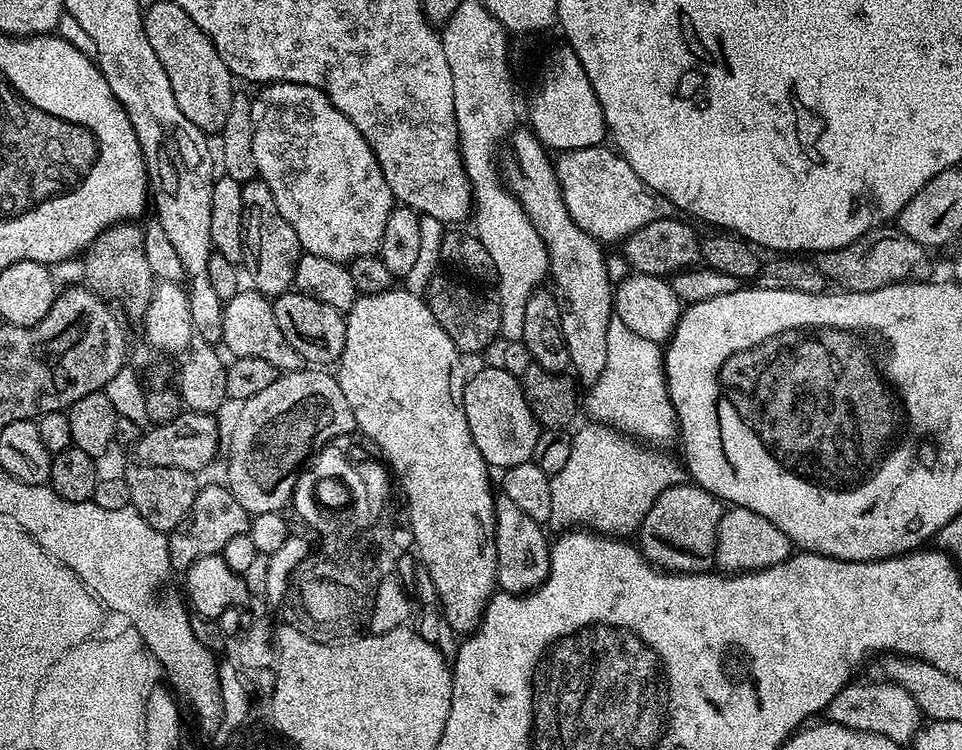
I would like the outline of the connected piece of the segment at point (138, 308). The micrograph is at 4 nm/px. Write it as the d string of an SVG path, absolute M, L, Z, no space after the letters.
M136 222L111 224L83 253L83 283L105 301L117 300L130 315L143 317L151 300L154 277L144 253L144 229Z

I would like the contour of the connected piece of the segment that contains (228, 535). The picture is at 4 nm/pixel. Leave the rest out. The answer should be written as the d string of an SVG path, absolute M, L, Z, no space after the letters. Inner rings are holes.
M212 484L206 487L203 485L197 491L187 518L167 535L173 571L180 572L188 569L204 553L223 553L230 539L251 531L251 517L251 513L246 511L225 485ZM216 496L228 496L228 500L232 500L232 504L240 508L240 512L232 512L232 508L228 508L228 504L220 504ZM236 520L240 520L240 524L236 524ZM232 524L236 524L236 528L232 528Z

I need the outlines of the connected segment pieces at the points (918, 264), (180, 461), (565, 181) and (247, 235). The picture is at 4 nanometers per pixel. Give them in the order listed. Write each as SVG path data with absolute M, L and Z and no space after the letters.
M881 226L856 239L850 246L817 252L814 259L818 270L822 270L825 281L832 283L833 280L837 289L845 292L869 292L911 280L927 281L928 271L932 268L928 256L927 249L914 242L908 235L902 234L898 228Z
M181 411L180 415L172 420L156 422L152 429L145 431L138 438L136 445L130 450L135 463L146 466L170 466L174 470L186 470L193 474L200 474L203 468L212 464L216 451L221 451L222 436L216 425L217 417L207 412Z
M601 144L561 153L555 161L556 177L563 201L575 224L601 243L622 242L650 222L669 220L676 212L673 203L646 186L633 167L615 149Z
M262 179L248 180L240 185L242 190L242 230L244 231L244 259L242 268L252 275L251 287L262 296L275 298L293 287L296 278L296 264L300 261L302 249L294 226L278 214L278 202L270 194L270 186Z

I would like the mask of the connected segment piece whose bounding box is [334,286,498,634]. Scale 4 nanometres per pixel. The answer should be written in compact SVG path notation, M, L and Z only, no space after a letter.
M393 286L382 294L370 294L369 296L357 295L356 301L346 313L346 346L342 350L338 361L338 367L334 375L342 386L342 394L346 394L346 402L350 402L352 413L356 419L357 429L365 432L374 443L380 447L379 455L397 471L402 478L402 486L408 487L410 498L410 520L407 527L412 529L412 536L416 539L415 551L418 553L419 563L428 567L426 576L433 580L437 588L437 594L444 607L446 618L457 634L471 634L480 624L481 618L497 591L496 583L496 496L492 492L492 480L488 477L490 466L478 454L478 446L474 446L474 438L470 438L470 425L466 422L466 410L464 409L464 372L465 357L454 346L450 334L438 326L438 318L430 314L427 299L423 295L409 292L400 286Z

